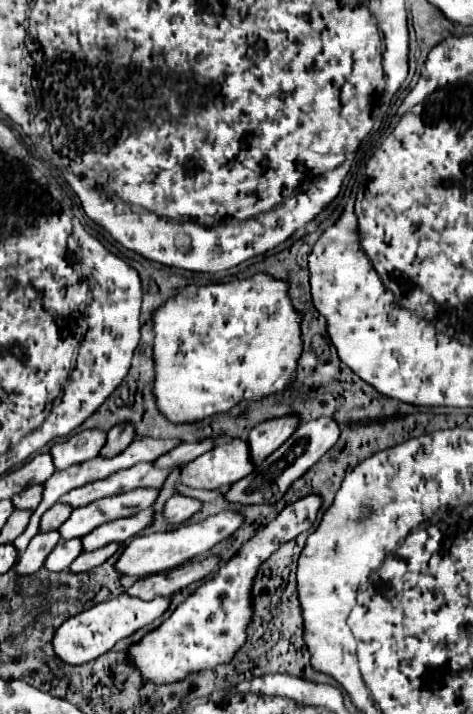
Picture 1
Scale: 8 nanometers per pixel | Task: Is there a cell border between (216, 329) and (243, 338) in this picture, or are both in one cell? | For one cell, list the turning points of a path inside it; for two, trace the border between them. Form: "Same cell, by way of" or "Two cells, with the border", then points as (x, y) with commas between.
Same cell, by way of (220, 343), (231, 345)

